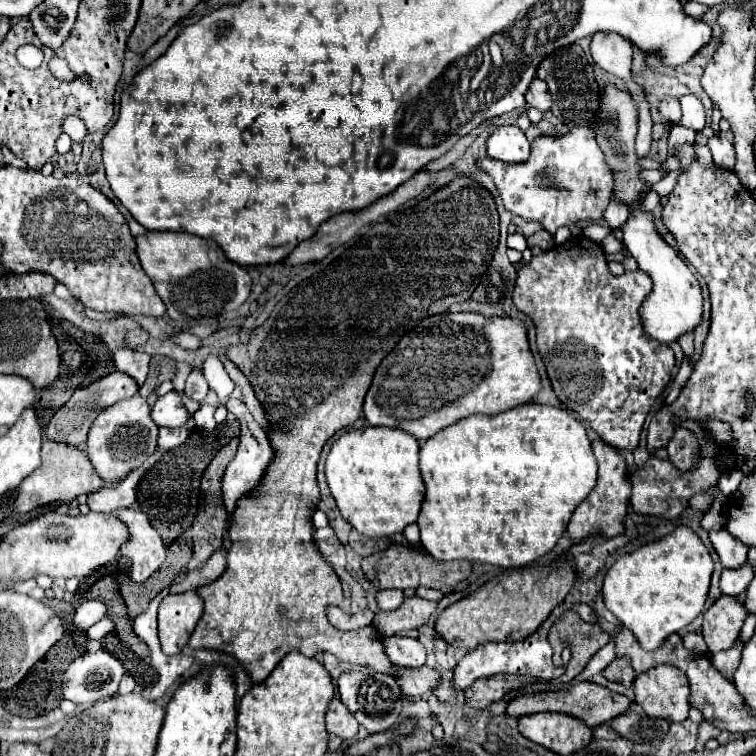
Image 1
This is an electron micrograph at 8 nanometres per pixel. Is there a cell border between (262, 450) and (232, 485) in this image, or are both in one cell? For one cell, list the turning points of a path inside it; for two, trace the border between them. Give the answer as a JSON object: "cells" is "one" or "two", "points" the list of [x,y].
{"cells":"one","points":[[264,455]]}

